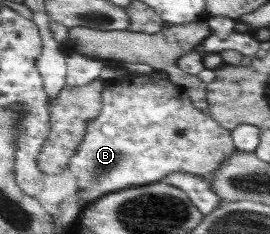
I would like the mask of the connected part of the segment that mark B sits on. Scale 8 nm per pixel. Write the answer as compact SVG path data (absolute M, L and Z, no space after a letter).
M130 73L124 78L106 80L101 91L100 113L88 120L82 145L70 157L68 173L76 177L78 193L87 205L98 198L132 186L162 181L172 172L188 172L208 177L216 173L220 165L234 153L231 130L222 127L210 113L196 108L189 92L179 84L168 80L151 80L145 74Z

